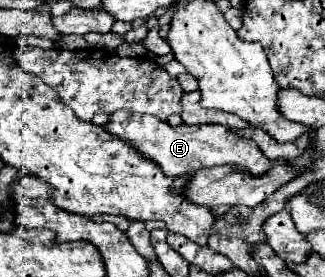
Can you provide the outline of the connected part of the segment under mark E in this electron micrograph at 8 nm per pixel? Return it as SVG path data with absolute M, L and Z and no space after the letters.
M115 111L109 115L109 121L105 129L111 135L117 135L121 139L127 139L137 151L153 159L165 175L183 175L183 173L195 173L201 167L215 167L215 165L235 165L239 169L245 169L253 175L261 175L269 171L275 163L285 163L285 161L269 161L251 139L239 137L231 133L223 125L179 125L173 127L167 121L155 119L153 115L139 115L131 111Z

